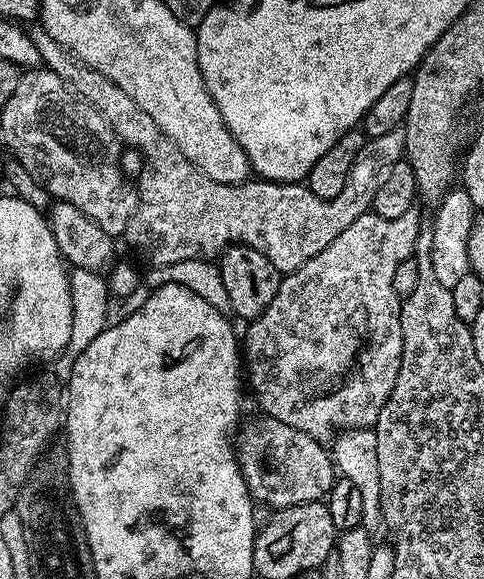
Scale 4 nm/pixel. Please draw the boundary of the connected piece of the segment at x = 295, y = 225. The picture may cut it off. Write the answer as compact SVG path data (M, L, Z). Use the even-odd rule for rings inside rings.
M42 30L36 31L33 39L37 46L37 54L42 67L48 68L50 72L55 72L72 93L84 96L97 111L103 115L103 120L124 140L128 149L139 153L141 157L141 167L137 173L139 188L137 187L137 203L135 212L131 214L131 219L127 222L125 240L128 240L135 248L147 252L147 256L155 266L164 264L176 264L186 260L202 260L204 258L215 258L227 251L228 248L244 244L269 258L273 266L281 274L296 272L305 262L309 262L325 246L333 242L341 231L351 226L357 218L370 211L373 197L377 194L378 188L386 181L387 175L393 170L393 166L404 157L405 137L402 131L396 130L387 134L370 137L353 162L353 169L349 172L348 181L337 198L325 199L317 198L302 183L297 184L276 184L270 180L262 178L248 178L237 184L226 184L217 182L209 178L177 146L164 132L137 106L135 102L123 90L105 74L93 70L88 64L81 60L76 60L66 48L49 38L49 34Z

